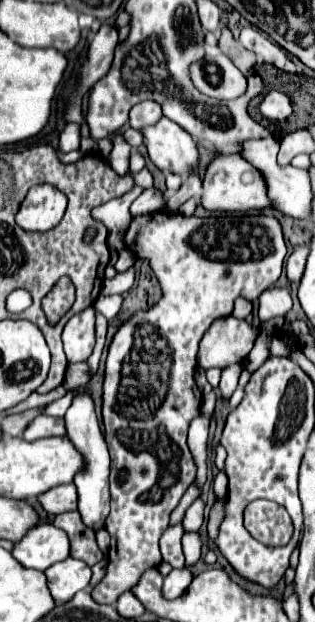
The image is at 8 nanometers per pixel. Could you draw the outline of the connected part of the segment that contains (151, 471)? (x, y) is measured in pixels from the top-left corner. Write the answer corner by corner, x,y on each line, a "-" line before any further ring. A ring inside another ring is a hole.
180,213
142,215
132,219
122,239
128,241
128,247
132,245
132,251
136,253
138,259
146,259
150,263
164,295
152,309
136,313
130,321
126,321
118,329
106,359
102,417
104,417
106,443
112,457
110,465
112,511
106,519
106,531
112,537
112,557
108,559
106,577
92,589
94,601
102,605
116,605
118,597
126,589
132,589
138,577
142,577
142,573
148,567
156,567
162,563
158,541
170,525
170,513
176,509
184,491
196,479
196,465
186,445
188,425
194,417
200,415
200,403
202,403
202,393
194,381
194,373
198,365
202,369
226,367
230,363
240,363
246,359
258,335
258,329
248,325
244,319
236,319
230,315
234,309
234,299
242,295
250,301
256,301
256,297
264,289
272,287
282,273
286,245
280,223
274,217
266,215
232,215
232,219
216,217
216,239
214,243
208,243
206,247
208,257
206,257
204,251
194,247
194,233
210,223
212,219
186,217

